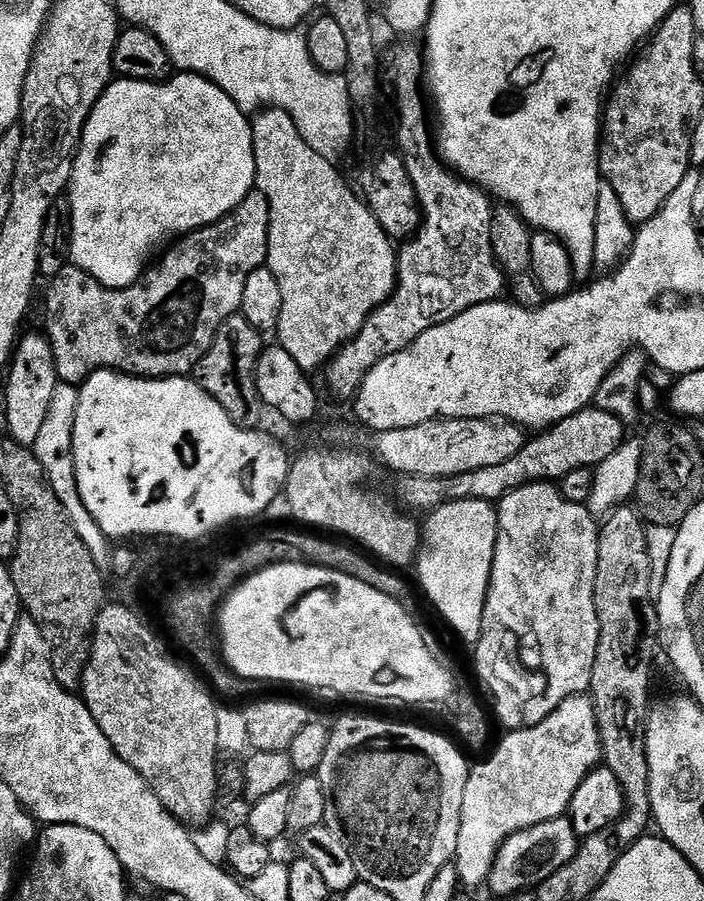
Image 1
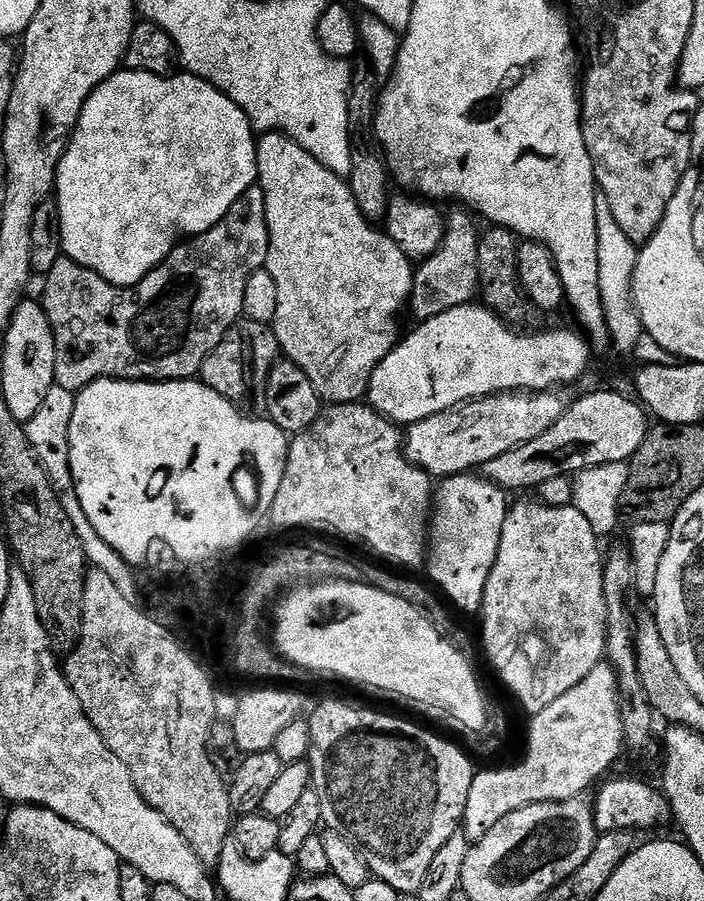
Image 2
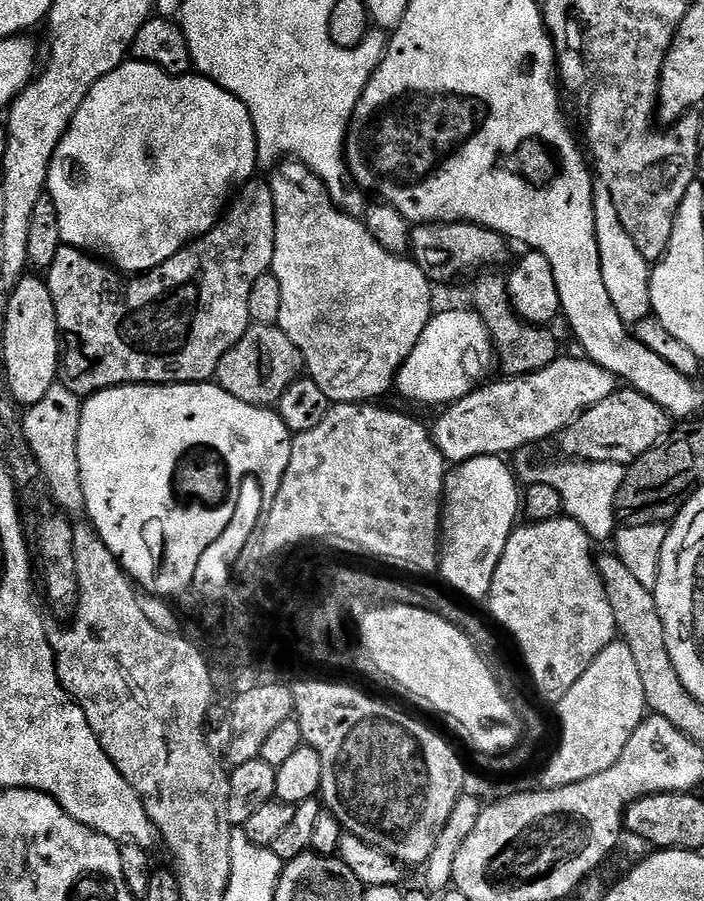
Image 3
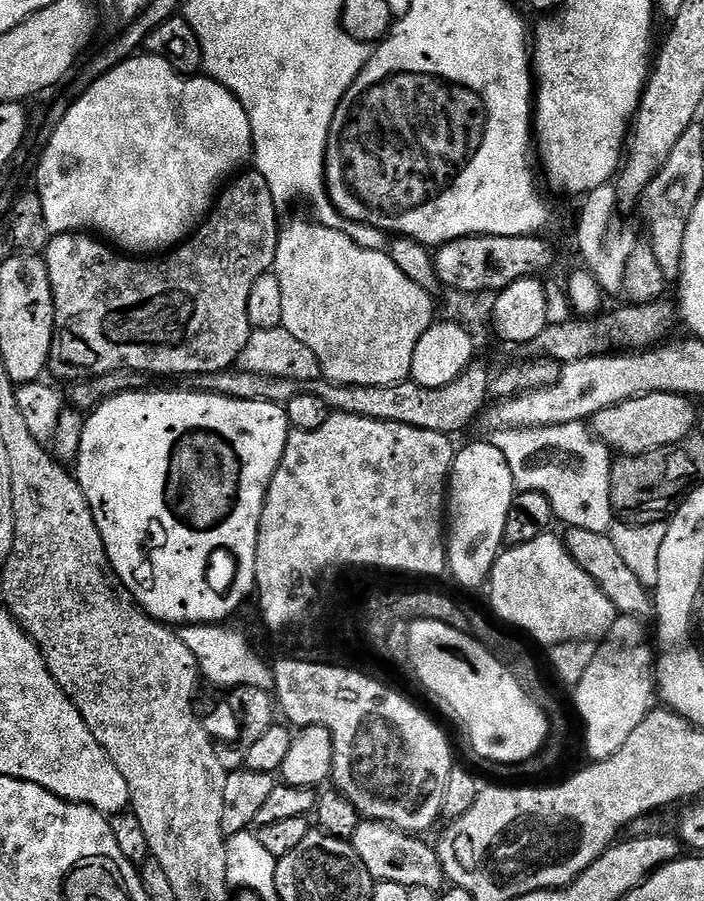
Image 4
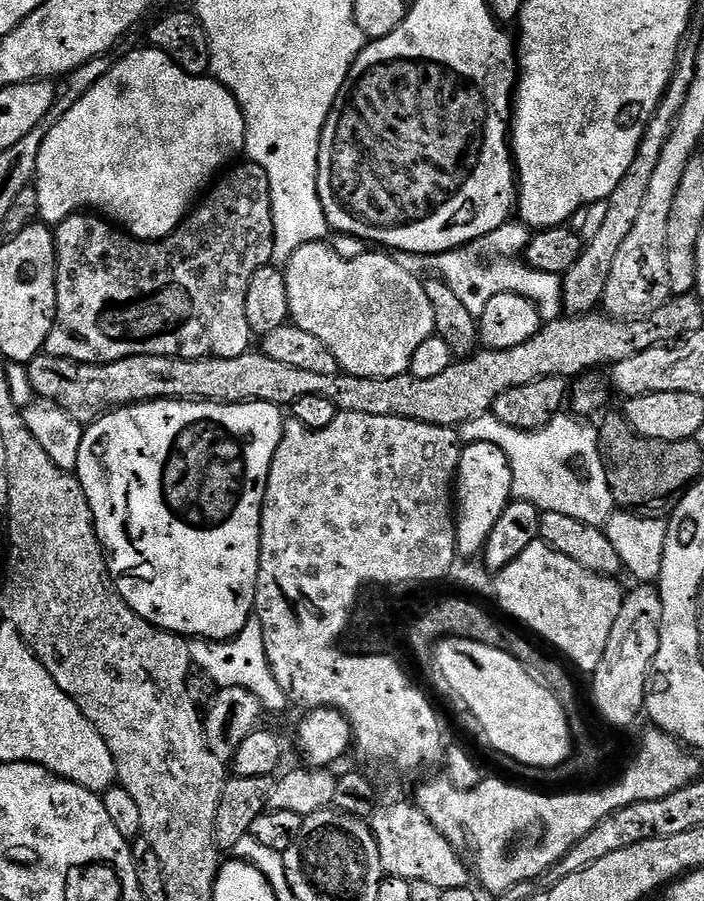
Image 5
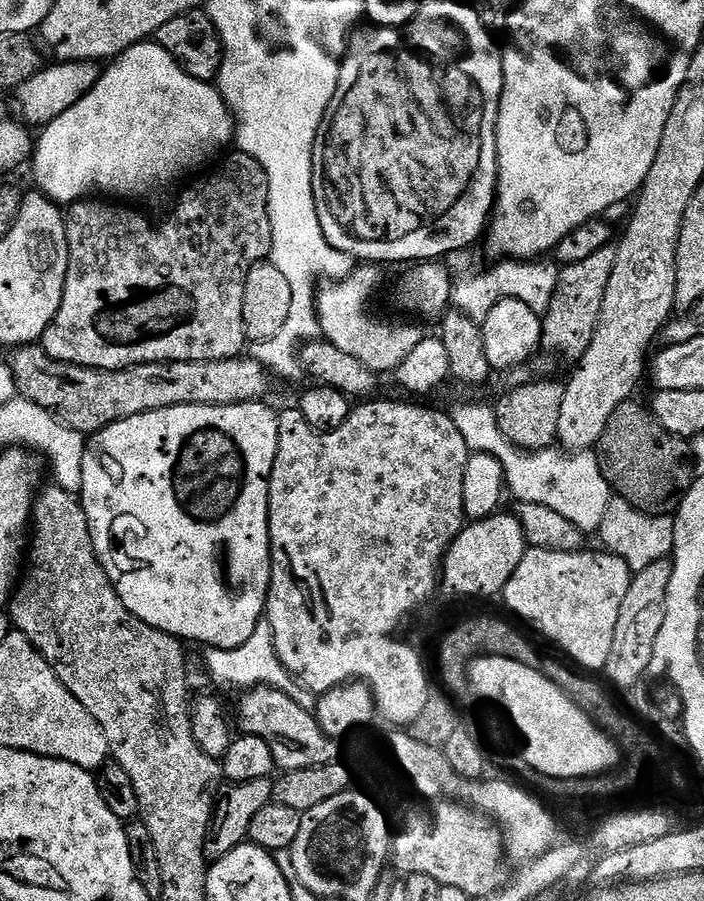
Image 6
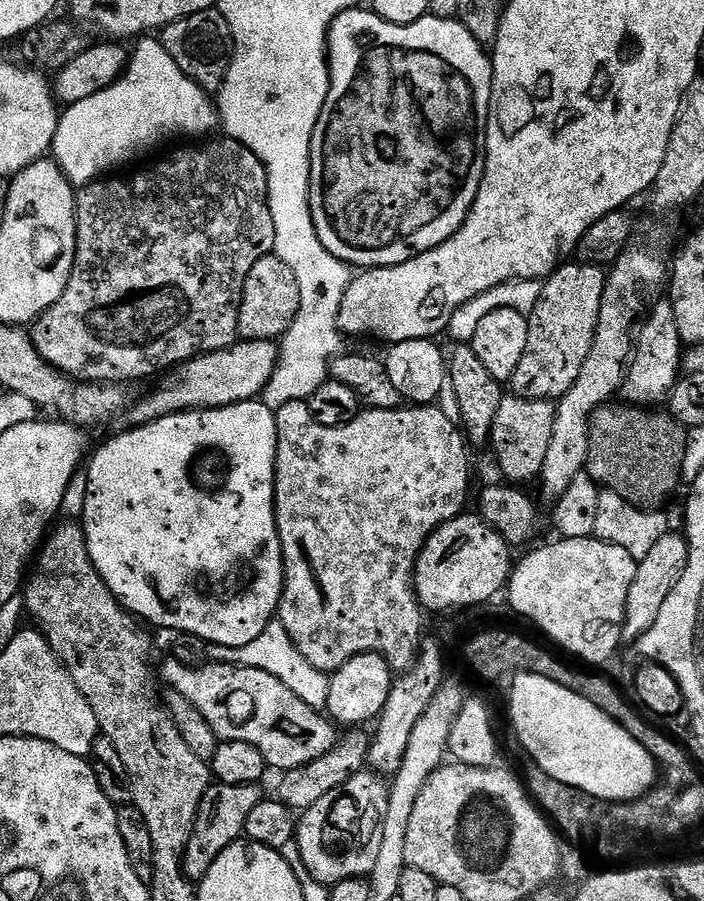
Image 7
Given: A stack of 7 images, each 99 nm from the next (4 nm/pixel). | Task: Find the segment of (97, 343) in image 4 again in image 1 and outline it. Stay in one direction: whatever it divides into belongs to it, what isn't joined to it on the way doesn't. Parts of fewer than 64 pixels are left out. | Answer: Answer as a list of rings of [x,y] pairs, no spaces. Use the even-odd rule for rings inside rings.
[[[254,190],[233,212],[227,212],[218,222],[207,224],[205,228],[200,228],[196,232],[189,232],[187,236],[177,239],[163,253],[165,256],[162,257],[163,255],[161,255],[159,257],[159,260],[161,260],[157,268],[155,266],[149,267],[135,284],[131,284],[126,289],[108,288],[104,284],[99,284],[93,276],[86,274],[75,266],[63,268],[56,276],[51,277],[49,284],[52,285],[49,286],[48,297],[44,300],[44,324],[48,327],[46,335],[54,354],[54,366],[56,367],[57,377],[63,383],[79,386],[85,380],[89,380],[95,372],[103,372],[105,370],[122,372],[125,376],[139,376],[141,378],[187,377],[189,374],[195,373],[197,362],[204,357],[206,350],[210,350],[210,342],[214,342],[214,334],[218,334],[218,326],[222,326],[222,322],[226,322],[226,318],[239,313],[242,306],[242,290],[246,286],[246,278],[250,278],[250,274],[254,269],[265,267],[268,258],[269,230],[270,202],[266,198],[266,194]]]

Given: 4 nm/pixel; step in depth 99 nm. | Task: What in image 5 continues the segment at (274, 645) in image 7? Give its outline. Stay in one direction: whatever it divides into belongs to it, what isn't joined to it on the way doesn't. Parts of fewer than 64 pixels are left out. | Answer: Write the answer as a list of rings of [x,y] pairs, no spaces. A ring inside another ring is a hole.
[[[252,615],[246,626],[236,636],[223,642],[193,639],[188,649],[192,655],[193,665],[201,668],[220,688],[245,688],[258,698],[261,709],[268,712],[284,712],[290,708],[288,695],[278,686],[278,678],[274,678],[270,662],[266,658],[266,642],[262,634],[262,622]]]

